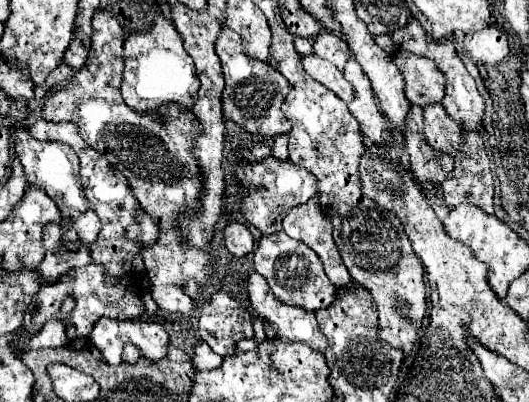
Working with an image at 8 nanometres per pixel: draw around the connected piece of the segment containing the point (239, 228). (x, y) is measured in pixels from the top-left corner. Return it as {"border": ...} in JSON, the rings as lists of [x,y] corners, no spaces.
{"border":[[[229,223],[223,229],[223,245],[235,257],[245,257],[253,251],[253,235],[243,223]]]}

